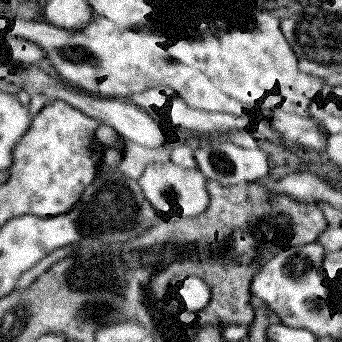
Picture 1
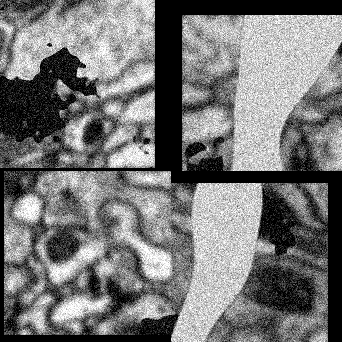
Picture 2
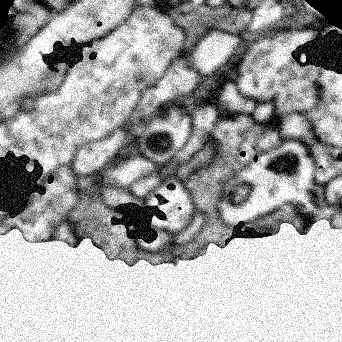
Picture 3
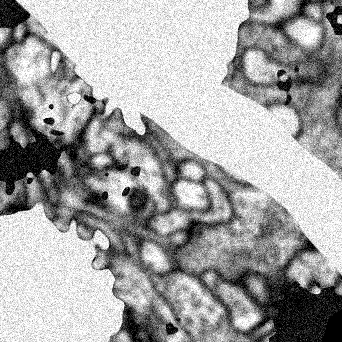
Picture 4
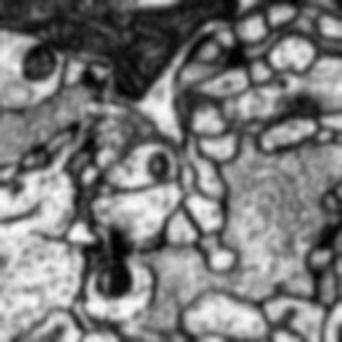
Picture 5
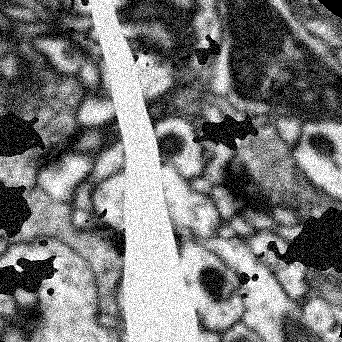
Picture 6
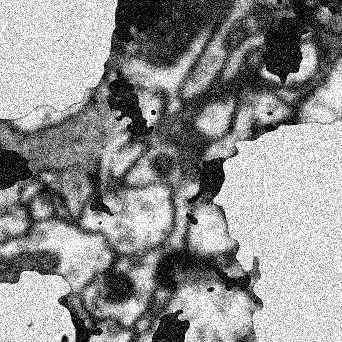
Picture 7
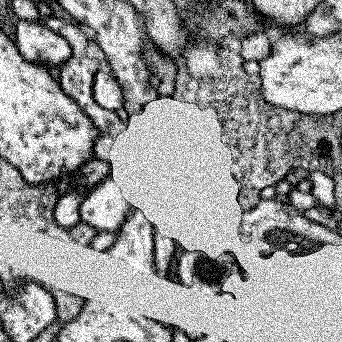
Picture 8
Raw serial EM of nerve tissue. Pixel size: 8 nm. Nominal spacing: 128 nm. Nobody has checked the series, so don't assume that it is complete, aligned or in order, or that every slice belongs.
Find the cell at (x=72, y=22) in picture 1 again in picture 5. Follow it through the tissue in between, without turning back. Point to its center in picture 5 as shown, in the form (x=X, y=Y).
(x=294, y=53)

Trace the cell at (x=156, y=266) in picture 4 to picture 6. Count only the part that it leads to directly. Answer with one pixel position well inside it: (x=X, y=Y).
(x=149, y=77)

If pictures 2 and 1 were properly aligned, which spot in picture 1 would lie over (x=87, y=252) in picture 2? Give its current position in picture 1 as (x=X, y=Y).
(x=252, y=283)

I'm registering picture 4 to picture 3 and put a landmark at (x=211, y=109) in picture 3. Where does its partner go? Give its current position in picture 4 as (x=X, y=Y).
(x=86, y=155)

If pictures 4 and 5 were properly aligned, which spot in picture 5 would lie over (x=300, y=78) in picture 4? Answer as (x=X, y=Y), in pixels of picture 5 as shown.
(x=215, y=305)

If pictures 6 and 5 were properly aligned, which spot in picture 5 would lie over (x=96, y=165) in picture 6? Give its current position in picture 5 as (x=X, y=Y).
(x=189, y=202)

